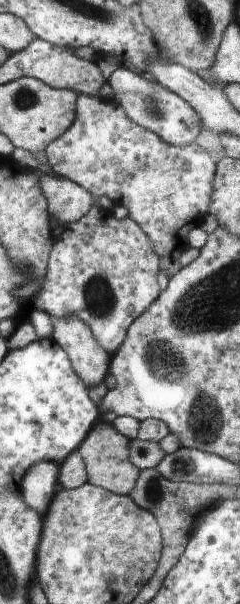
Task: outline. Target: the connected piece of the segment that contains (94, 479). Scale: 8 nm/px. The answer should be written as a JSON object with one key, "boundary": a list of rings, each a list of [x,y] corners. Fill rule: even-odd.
{"boundary":[[[98,420],[78,451],[86,467],[87,483],[122,496],[131,495],[141,470],[131,463],[129,446],[130,439],[126,435],[119,432],[111,423]]]}

